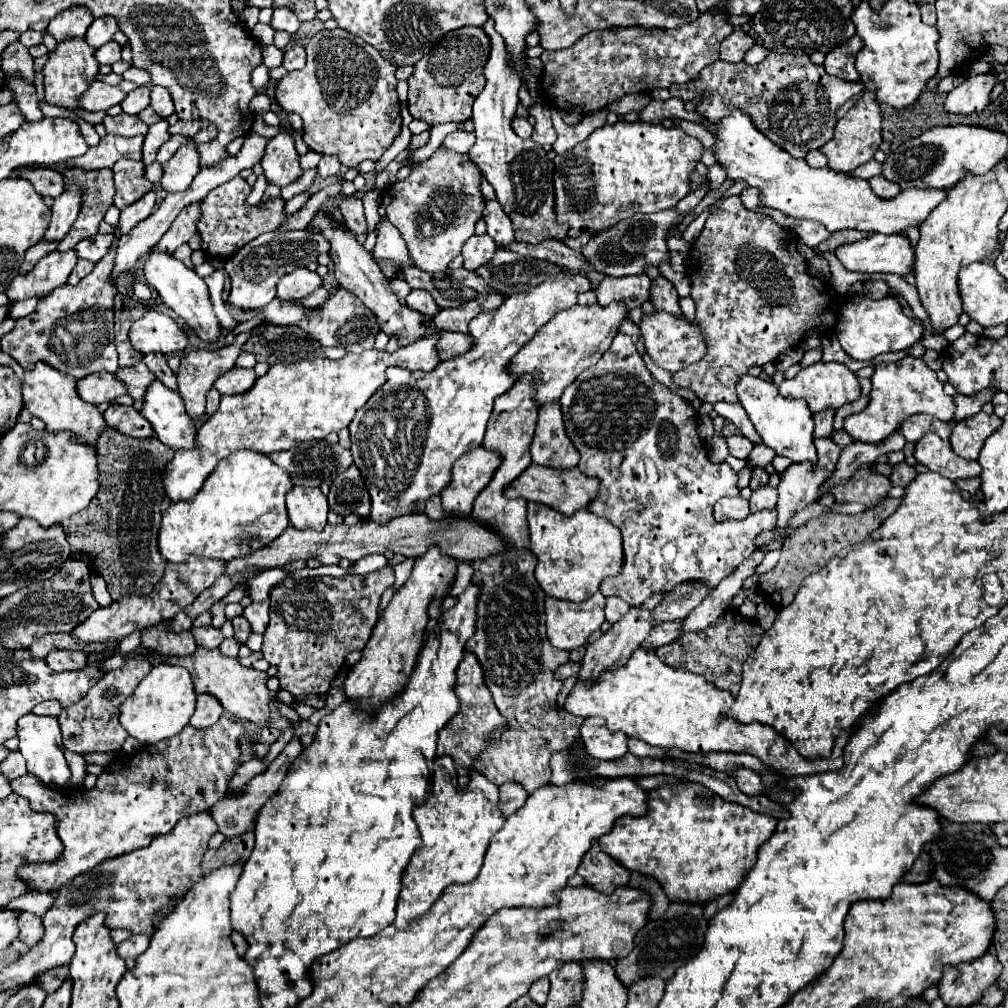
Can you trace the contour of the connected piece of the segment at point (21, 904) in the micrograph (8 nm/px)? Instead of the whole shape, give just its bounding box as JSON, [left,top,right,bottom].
[7,894,53,918]

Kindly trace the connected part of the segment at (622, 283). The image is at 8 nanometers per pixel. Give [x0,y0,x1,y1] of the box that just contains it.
[595,274,651,308]

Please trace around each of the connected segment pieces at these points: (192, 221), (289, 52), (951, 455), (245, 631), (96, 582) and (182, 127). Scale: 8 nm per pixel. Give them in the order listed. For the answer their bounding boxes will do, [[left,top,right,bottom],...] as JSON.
[[155,204,199,254],[283,46,305,70],[913,432,981,480],[231,616,251,642],[89,576,113,606],[169,120,201,138]]

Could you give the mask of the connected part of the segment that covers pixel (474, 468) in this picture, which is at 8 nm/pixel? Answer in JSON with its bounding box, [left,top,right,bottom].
[441,446,501,516]

